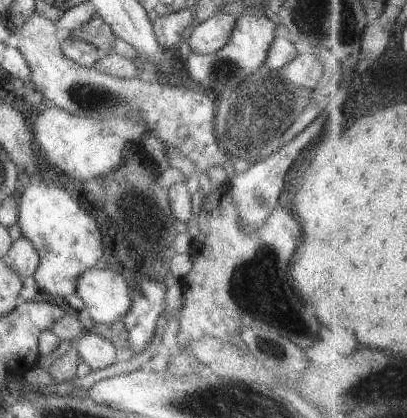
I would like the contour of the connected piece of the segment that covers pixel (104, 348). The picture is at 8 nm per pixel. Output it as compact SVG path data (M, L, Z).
M85 332L72 344L80 357L80 361L89 365L91 370L101 369L116 362L116 349L99 334Z

